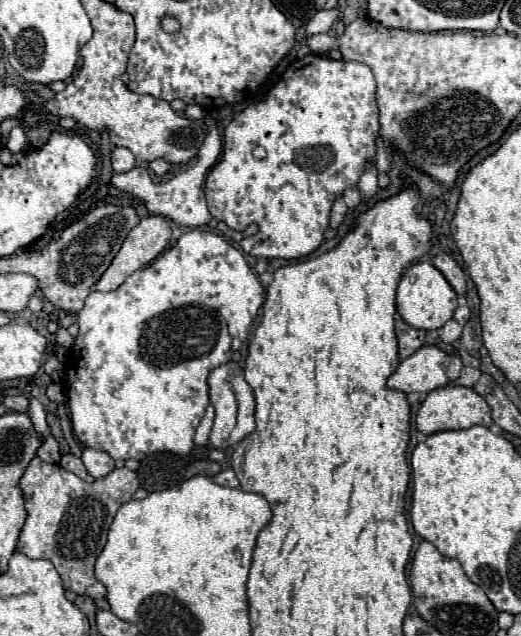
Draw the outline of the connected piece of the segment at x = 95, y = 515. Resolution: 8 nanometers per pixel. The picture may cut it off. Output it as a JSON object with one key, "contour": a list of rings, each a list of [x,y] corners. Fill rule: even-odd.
{"contour":[[[39,458],[27,466],[21,478],[21,488],[25,496],[27,520],[19,536],[17,550],[29,558],[47,558],[55,564],[57,572],[67,590],[75,594],[85,594],[93,600],[105,596],[105,586],[95,578],[93,566],[101,554],[109,526],[123,502],[129,502],[133,492],[139,487],[137,474],[127,468],[115,468],[97,482],[89,484],[63,470],[59,464],[45,464]],[[135,476],[135,482],[133,482]]]}

